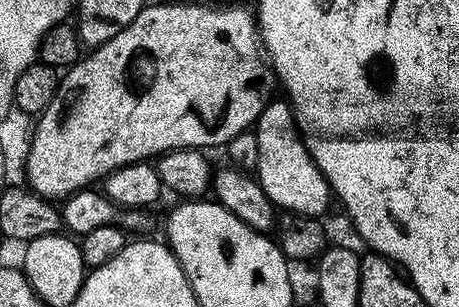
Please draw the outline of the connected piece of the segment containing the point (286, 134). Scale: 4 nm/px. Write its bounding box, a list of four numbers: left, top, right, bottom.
[255,100,331,218]

